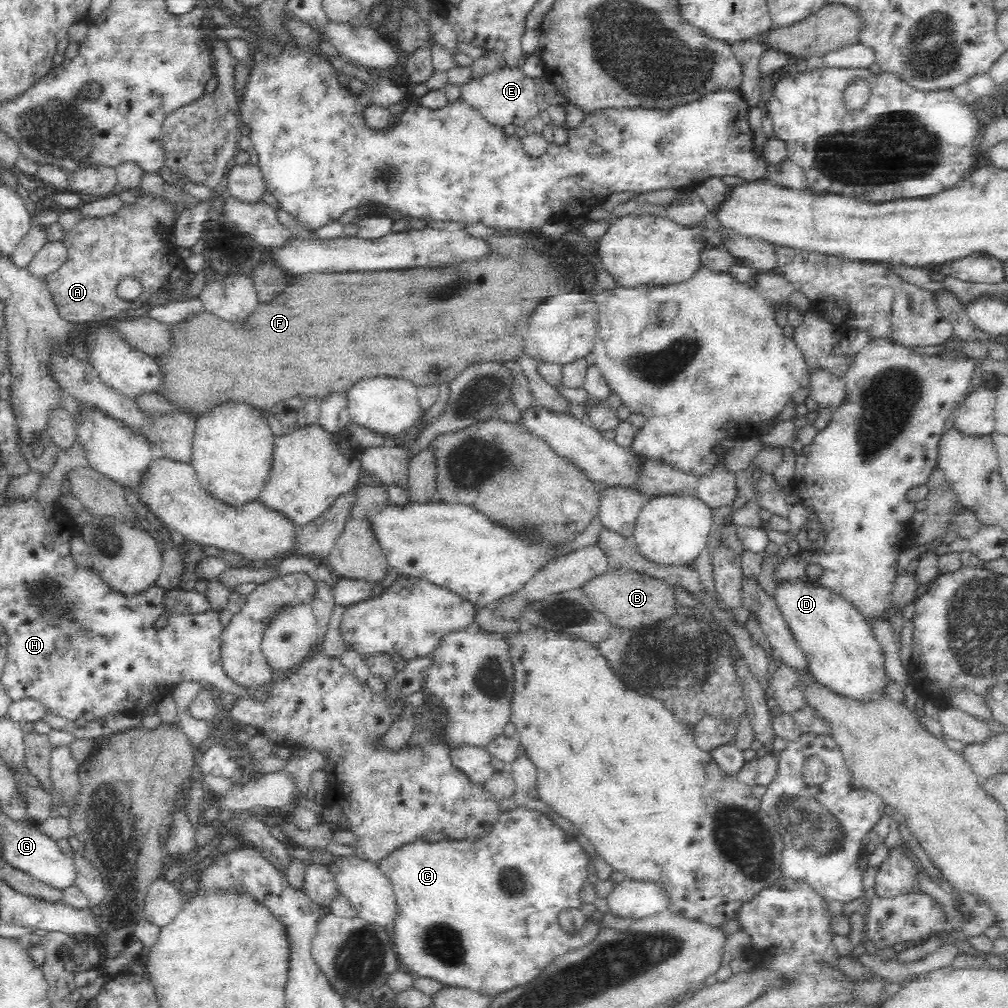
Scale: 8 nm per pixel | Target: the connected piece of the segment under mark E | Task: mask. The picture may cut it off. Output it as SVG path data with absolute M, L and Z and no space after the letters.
M505 65L496 67L488 74L482 75L478 80L470 80L468 84L460 86L461 97L470 106L473 106L486 120L504 128L508 124L523 126L530 118L536 116L541 110L538 108L538 86L536 79L526 75L522 67Z

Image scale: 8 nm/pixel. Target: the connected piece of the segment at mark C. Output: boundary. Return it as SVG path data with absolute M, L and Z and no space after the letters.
M516 804L516 806L506 808L506 810L499 810L495 819L489 824L489 829L474 840L470 837L464 837L432 842L432 840L420 836L394 847L377 864L380 872L387 878L391 889L394 891L395 913L391 918L389 931L402 968L415 977L436 979L445 984L446 987L468 987L481 993L498 994L525 982L530 982L543 969L542 966L546 966L552 956L558 956L558 954L562 954L562 952L571 948L586 945L598 934L600 925L598 925L598 921L594 920L589 920L578 935L568 935L566 932L560 932L558 924L556 924L556 913L561 908L580 907L581 901L578 893L582 884L587 880L588 858L589 855L576 841L572 833L554 824L550 817L537 810L536 807L526 808L522 804Z

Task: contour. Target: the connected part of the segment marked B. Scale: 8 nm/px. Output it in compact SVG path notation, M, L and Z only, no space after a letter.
M611 566L604 574L591 578L578 589L612 626L634 628L650 625L665 616L674 614L672 610L675 602L668 583L634 567Z

